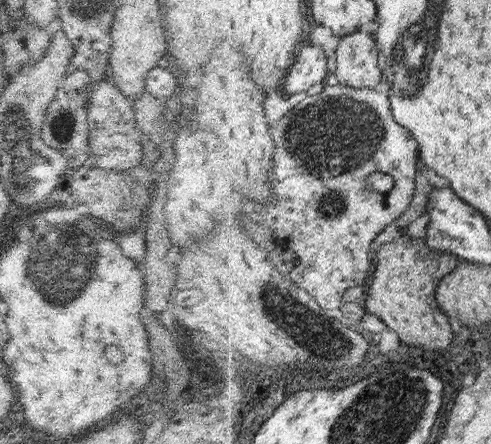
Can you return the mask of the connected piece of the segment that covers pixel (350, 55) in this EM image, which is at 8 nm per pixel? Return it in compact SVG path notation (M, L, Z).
M368 32L346 35L337 48L337 76L343 85L375 87L384 80L383 49Z

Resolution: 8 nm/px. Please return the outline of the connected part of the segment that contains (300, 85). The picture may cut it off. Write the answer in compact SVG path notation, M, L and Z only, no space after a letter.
M304 42L294 68L290 70L284 91L289 94L308 92L314 84L324 83L328 72L328 56L319 44Z

